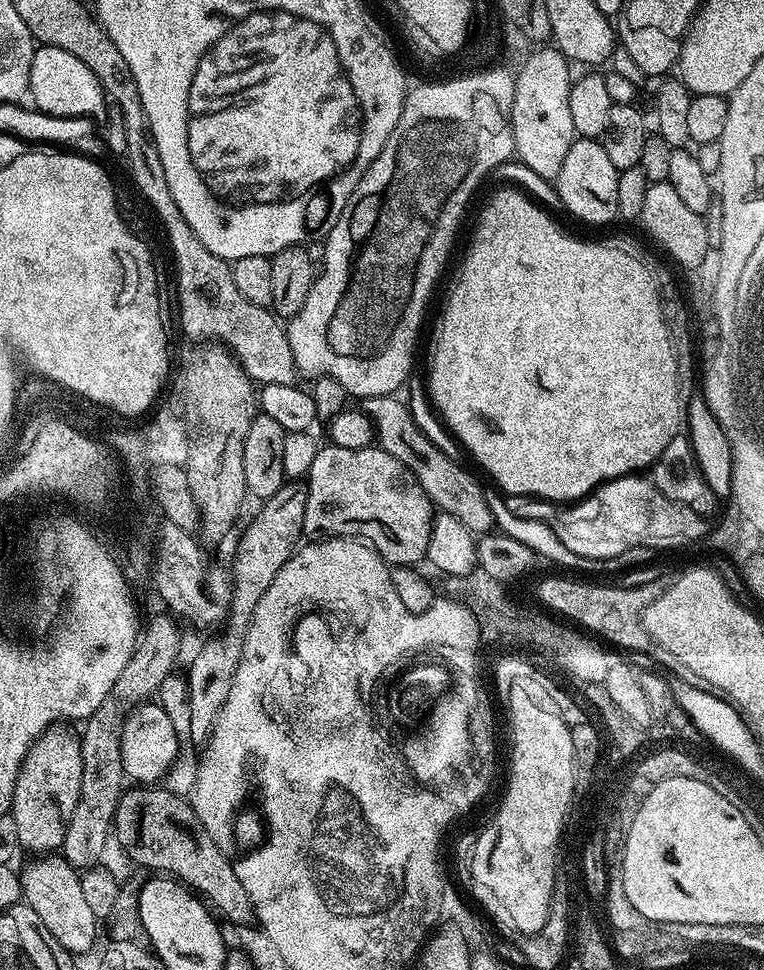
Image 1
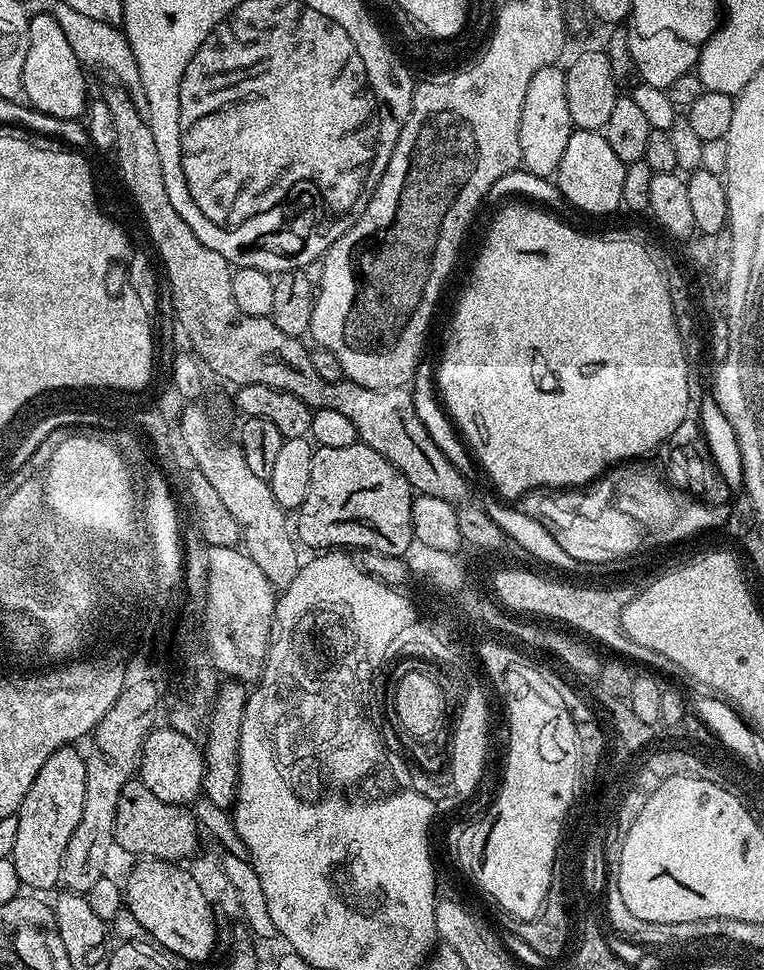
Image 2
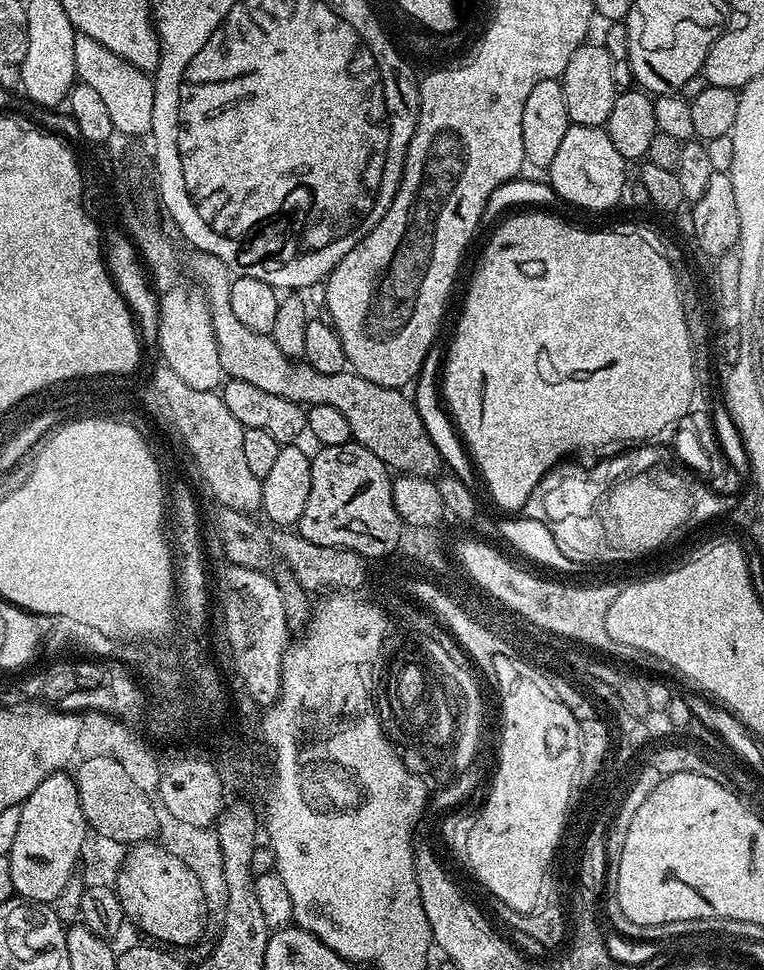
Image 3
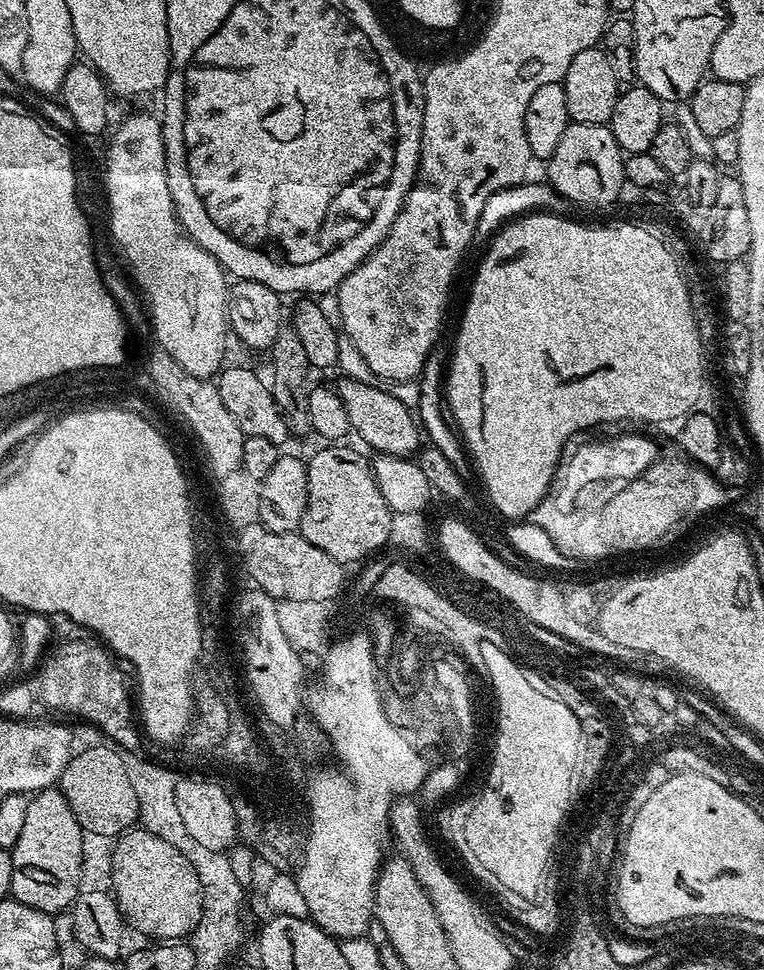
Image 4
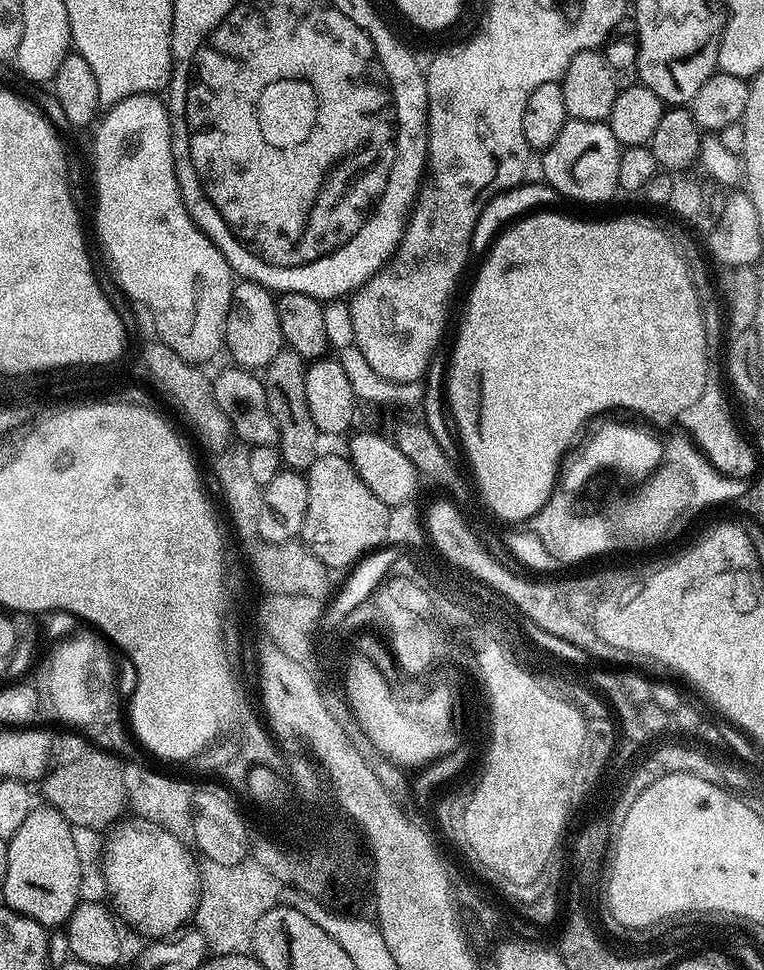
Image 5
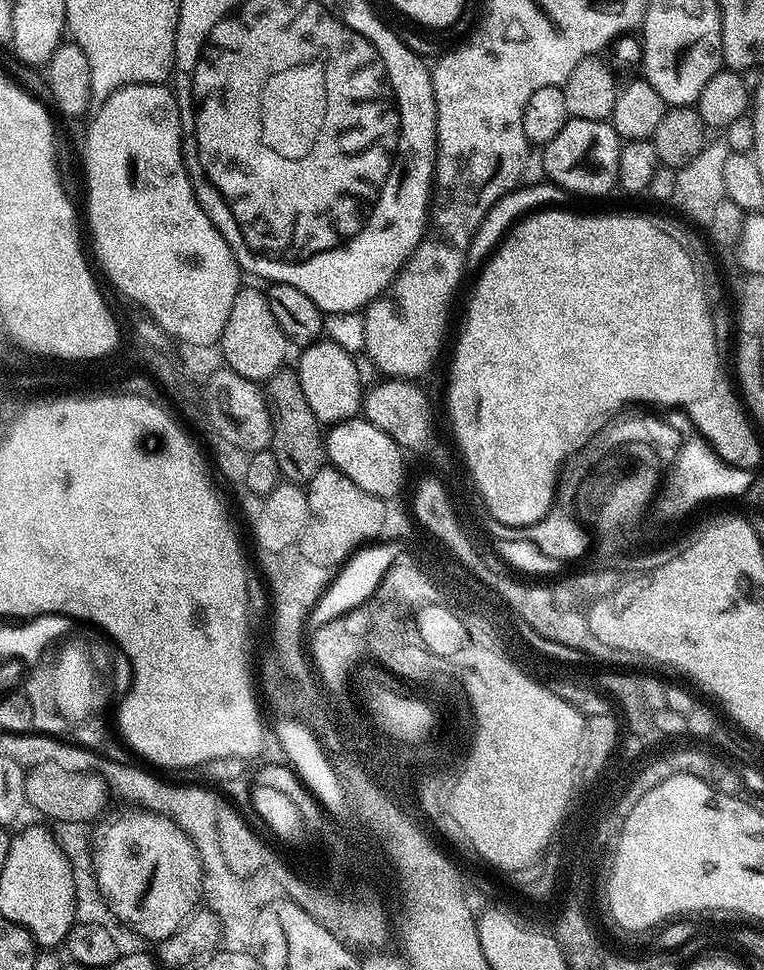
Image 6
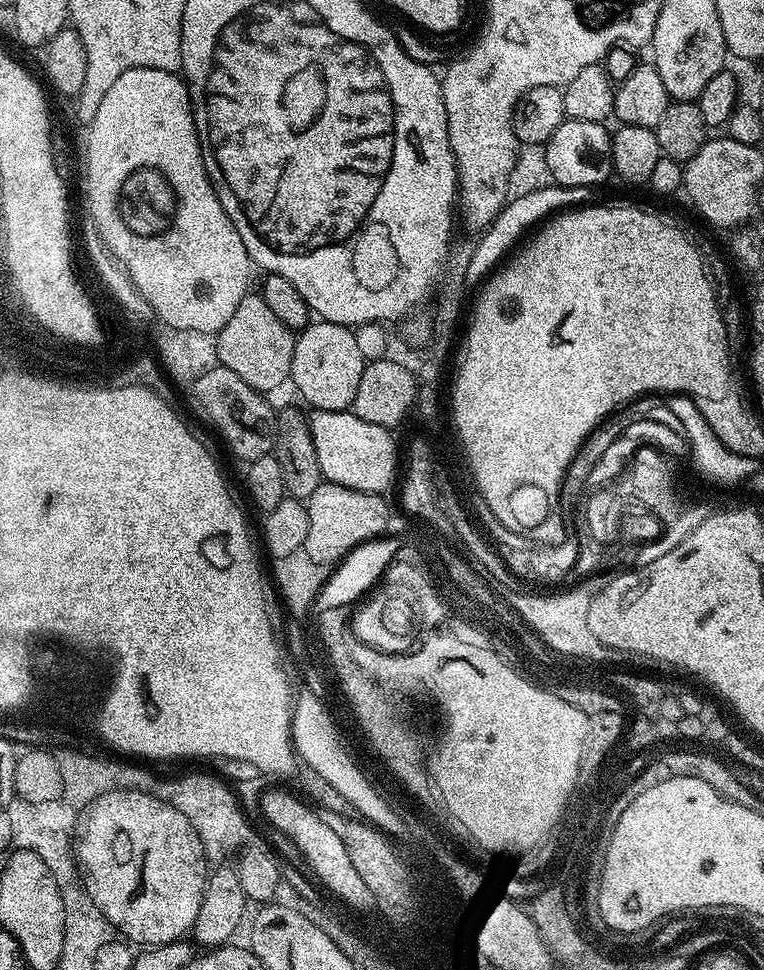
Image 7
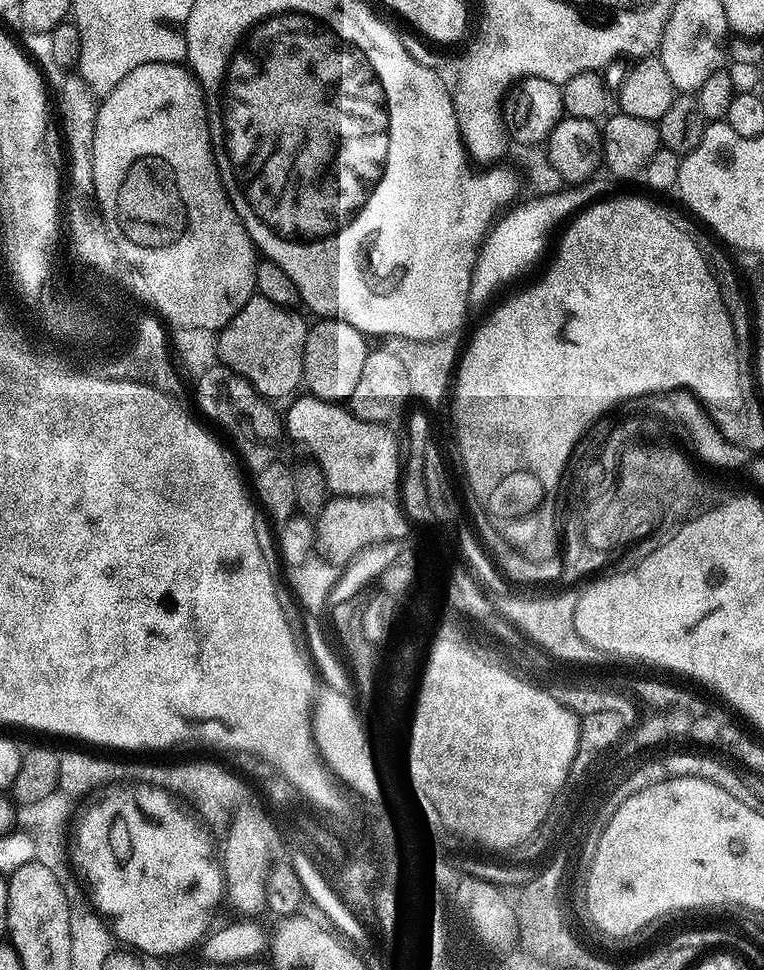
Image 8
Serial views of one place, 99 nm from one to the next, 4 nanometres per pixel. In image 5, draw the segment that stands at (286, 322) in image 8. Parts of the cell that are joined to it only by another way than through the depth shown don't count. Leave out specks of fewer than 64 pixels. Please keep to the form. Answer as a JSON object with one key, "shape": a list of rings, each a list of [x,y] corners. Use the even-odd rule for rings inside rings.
{"shape":[[[237,279],[232,286],[232,305],[224,327],[223,347],[239,367],[262,370],[285,347],[282,326],[278,326],[276,296],[255,280]]]}

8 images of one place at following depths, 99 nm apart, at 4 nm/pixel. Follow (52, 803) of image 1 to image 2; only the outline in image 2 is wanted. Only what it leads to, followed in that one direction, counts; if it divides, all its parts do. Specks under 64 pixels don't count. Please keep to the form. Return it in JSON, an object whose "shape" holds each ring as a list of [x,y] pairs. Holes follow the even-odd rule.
{"shape":[[[69,746],[54,750],[54,754],[46,758],[42,770],[38,770],[30,790],[26,790],[26,798],[22,798],[18,813],[18,838],[14,841],[10,858],[25,889],[52,888],[60,884],[62,858],[68,849],[70,834],[74,834],[82,818],[86,798],[85,757],[78,749]]]}

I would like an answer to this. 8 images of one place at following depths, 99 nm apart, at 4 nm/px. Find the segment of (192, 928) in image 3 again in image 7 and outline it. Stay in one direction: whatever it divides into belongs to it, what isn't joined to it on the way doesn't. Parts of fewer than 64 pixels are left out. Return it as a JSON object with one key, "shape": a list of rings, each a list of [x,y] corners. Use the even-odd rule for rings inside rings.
{"shape":[[[138,790],[107,792],[79,809],[72,839],[84,888],[125,941],[155,946],[174,943],[191,933],[203,900],[200,887],[205,884],[200,844],[196,844],[194,832],[194,826],[174,806]]]}

